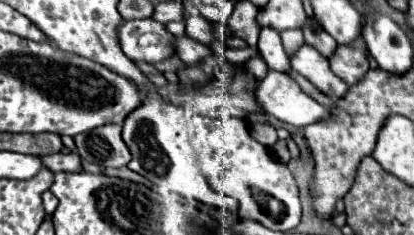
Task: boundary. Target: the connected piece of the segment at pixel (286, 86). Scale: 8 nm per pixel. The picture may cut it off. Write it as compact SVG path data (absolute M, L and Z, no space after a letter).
M269 71L257 85L255 97L265 113L293 127L305 127L331 117L331 111L303 93L297 81L287 73Z

